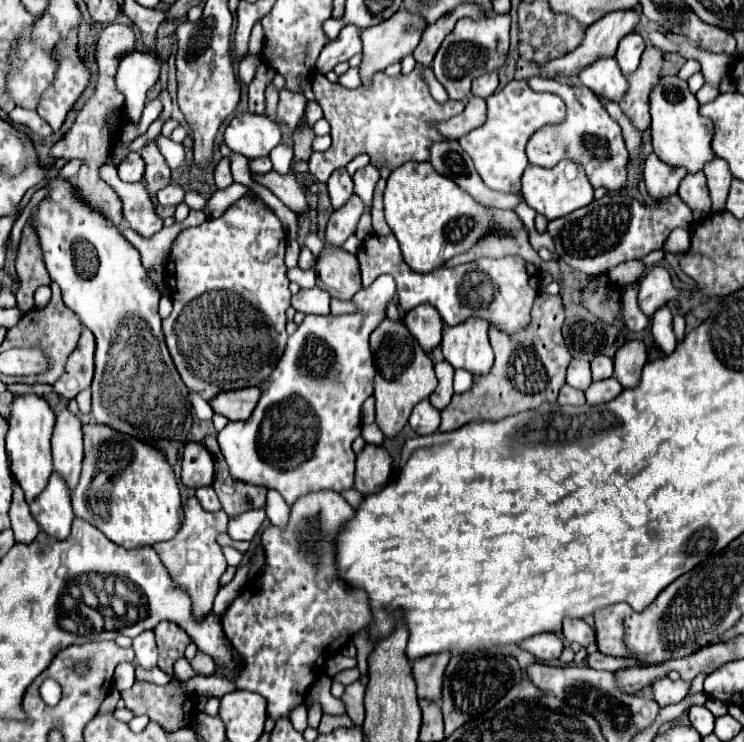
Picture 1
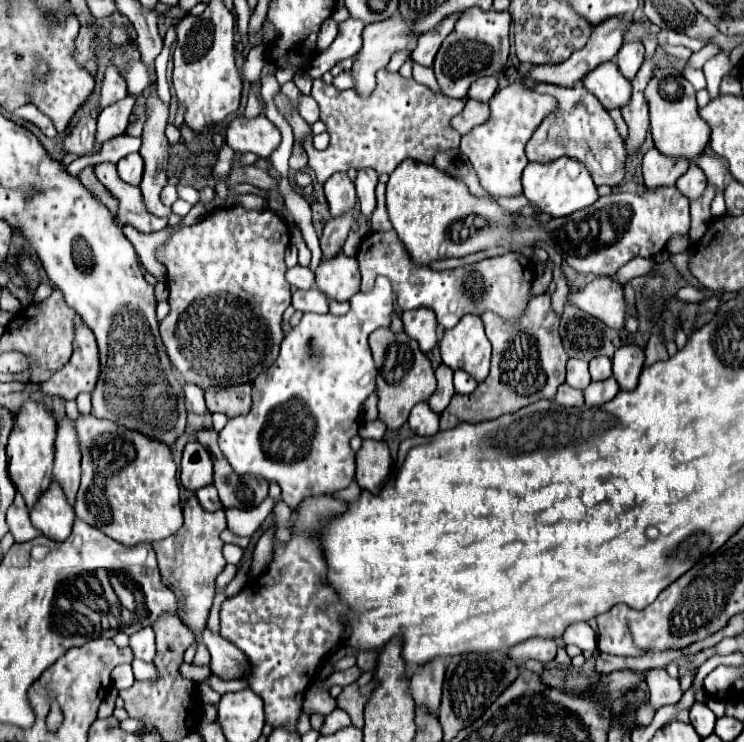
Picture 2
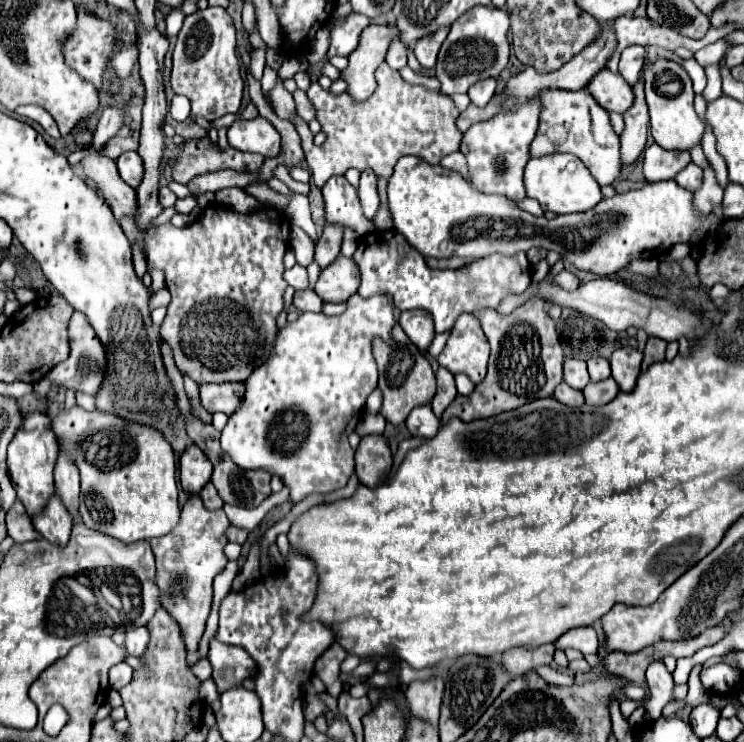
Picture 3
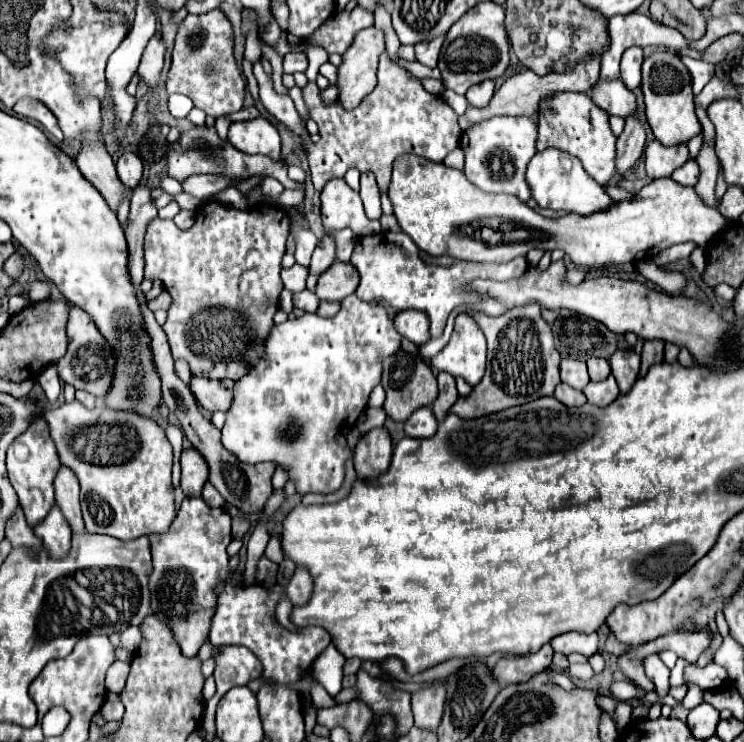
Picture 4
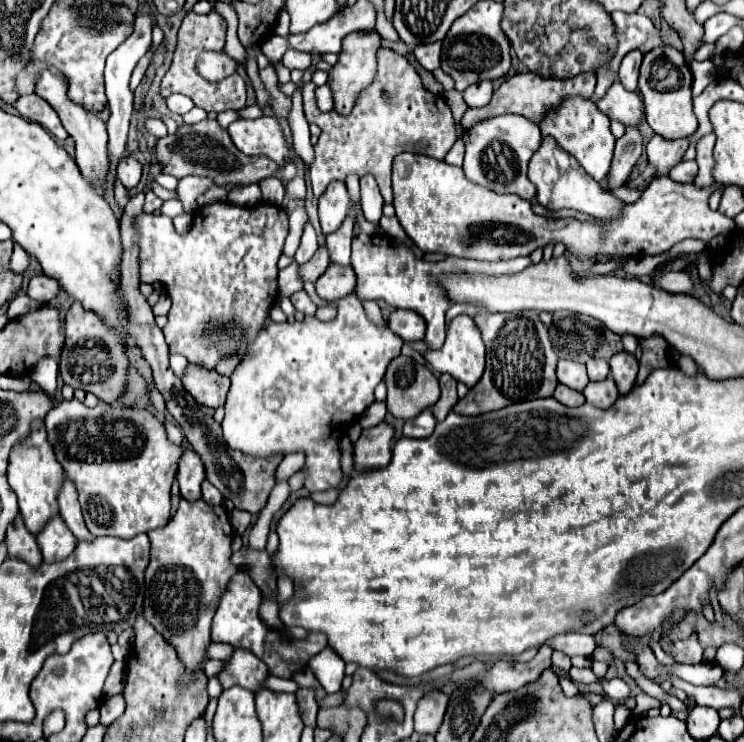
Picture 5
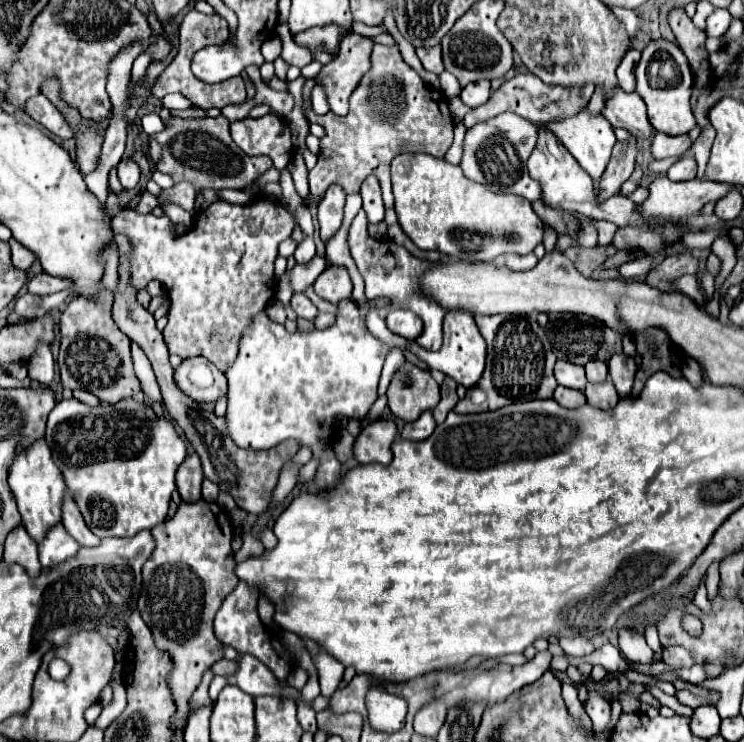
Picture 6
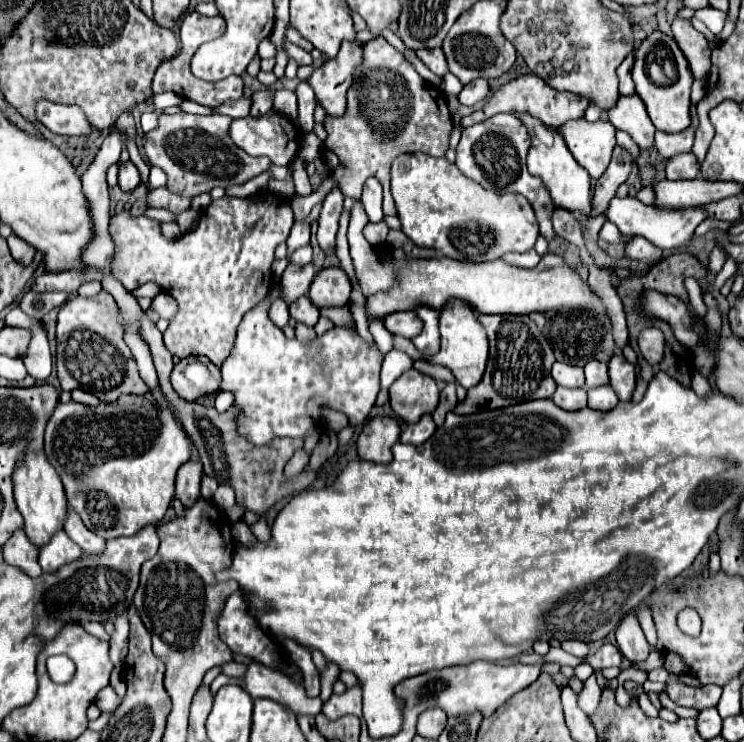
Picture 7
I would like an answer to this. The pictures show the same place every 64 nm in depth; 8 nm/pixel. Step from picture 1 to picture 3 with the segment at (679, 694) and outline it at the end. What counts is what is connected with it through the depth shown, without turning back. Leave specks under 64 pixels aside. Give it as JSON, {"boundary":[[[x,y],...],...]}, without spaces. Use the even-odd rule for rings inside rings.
{"boundary":[[[652,660],[648,670],[646,670],[646,680],[648,680],[648,690],[652,694],[650,702],[646,704],[648,716],[652,720],[656,720],[664,708],[664,704],[668,700],[672,700],[672,688],[674,688],[674,680],[672,674],[666,670],[662,660]]]}

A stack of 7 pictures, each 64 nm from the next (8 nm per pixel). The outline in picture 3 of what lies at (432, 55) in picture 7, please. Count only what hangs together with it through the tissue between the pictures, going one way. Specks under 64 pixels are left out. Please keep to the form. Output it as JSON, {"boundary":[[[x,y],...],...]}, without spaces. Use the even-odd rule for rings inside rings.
{"boundary":[[[442,28],[440,32],[434,32],[432,36],[426,36],[426,38],[422,38],[422,40],[416,42],[414,54],[416,54],[418,62],[420,62],[424,68],[434,68],[438,50],[440,50],[440,46],[442,46],[446,34],[448,34],[448,30]]]}

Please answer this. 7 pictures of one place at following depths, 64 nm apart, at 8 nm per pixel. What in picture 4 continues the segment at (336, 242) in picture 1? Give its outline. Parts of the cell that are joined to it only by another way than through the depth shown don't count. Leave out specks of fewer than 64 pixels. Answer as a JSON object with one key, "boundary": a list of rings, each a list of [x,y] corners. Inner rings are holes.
{"boundary":[[[330,234],[324,236],[324,240],[316,246],[314,254],[312,254],[312,262],[308,266],[310,274],[316,274],[320,276],[332,262],[334,262],[334,256],[336,256],[336,246],[334,246],[334,240]]]}

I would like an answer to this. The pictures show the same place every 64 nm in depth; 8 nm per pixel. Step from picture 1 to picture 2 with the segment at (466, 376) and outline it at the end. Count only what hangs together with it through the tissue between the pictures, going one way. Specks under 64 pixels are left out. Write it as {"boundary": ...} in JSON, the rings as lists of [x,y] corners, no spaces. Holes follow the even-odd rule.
{"boundary":[[[454,372],[454,386],[460,394],[470,394],[476,388],[476,380],[466,372]]]}

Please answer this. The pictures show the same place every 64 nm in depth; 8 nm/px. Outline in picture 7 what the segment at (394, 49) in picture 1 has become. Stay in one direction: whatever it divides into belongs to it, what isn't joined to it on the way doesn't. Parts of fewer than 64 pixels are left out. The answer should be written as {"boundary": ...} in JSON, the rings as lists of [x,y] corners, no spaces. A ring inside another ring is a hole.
{"boundary":[[[344,42],[336,58],[318,66],[308,84],[316,94],[316,102],[328,116],[342,116],[346,110],[346,92],[352,86],[352,72],[362,62],[362,46],[358,42]]]}

